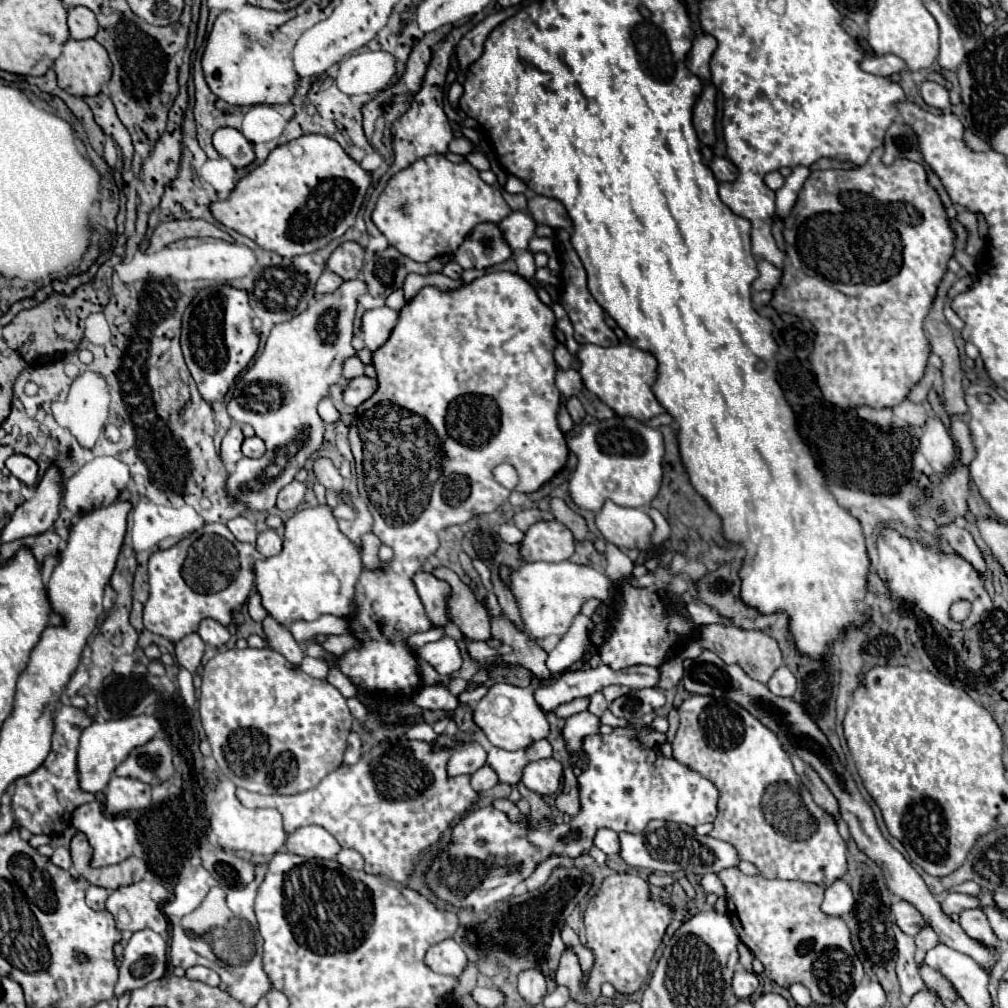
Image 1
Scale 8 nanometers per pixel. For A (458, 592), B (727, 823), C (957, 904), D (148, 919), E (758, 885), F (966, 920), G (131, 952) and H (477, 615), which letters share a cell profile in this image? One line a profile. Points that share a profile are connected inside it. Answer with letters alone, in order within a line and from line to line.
A H
B
C
D
E
F
G

